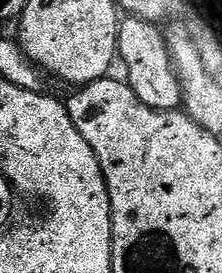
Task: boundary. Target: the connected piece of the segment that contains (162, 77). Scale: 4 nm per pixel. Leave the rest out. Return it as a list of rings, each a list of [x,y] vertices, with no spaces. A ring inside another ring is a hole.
[[[123,16],[118,26],[118,57],[120,65],[126,68],[124,80],[132,87],[139,103],[156,111],[172,111],[183,104],[182,81],[174,70],[168,37],[165,32],[162,34],[162,29],[161,24],[139,17]]]

